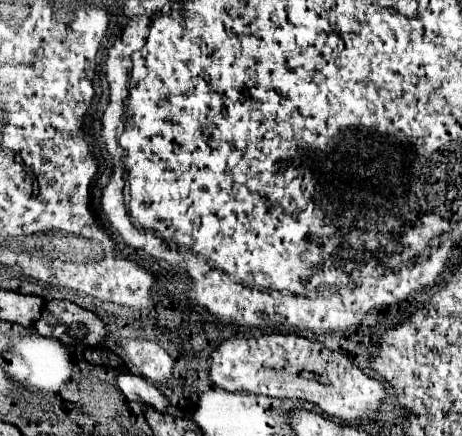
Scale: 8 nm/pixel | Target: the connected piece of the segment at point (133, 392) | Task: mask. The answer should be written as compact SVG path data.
M130 373L118 375L116 385L120 387L120 391L124 391L124 395L126 395L130 401L136 401L136 403L142 403L142 405L146 405L146 407L158 409L158 411L162 411L162 413L170 407L168 397L166 397L154 383L146 381L146 379L140 377L140 375L130 375Z

